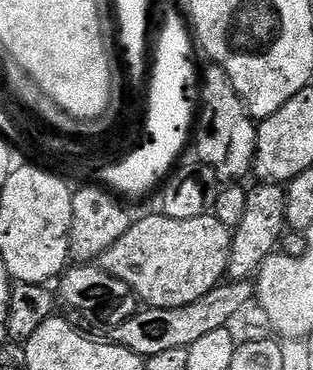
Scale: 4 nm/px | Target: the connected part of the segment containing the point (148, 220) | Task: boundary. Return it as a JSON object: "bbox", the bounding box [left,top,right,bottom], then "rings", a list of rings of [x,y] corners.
{"bbox":[100,215,231,311],"rings":[[[163,215],[146,217],[143,221],[135,220],[126,234],[100,258],[100,269],[107,278],[115,277],[120,284],[127,285],[154,311],[182,309],[205,300],[223,284],[230,268],[231,240],[231,234],[224,226],[205,216],[190,222],[172,221]]]}

